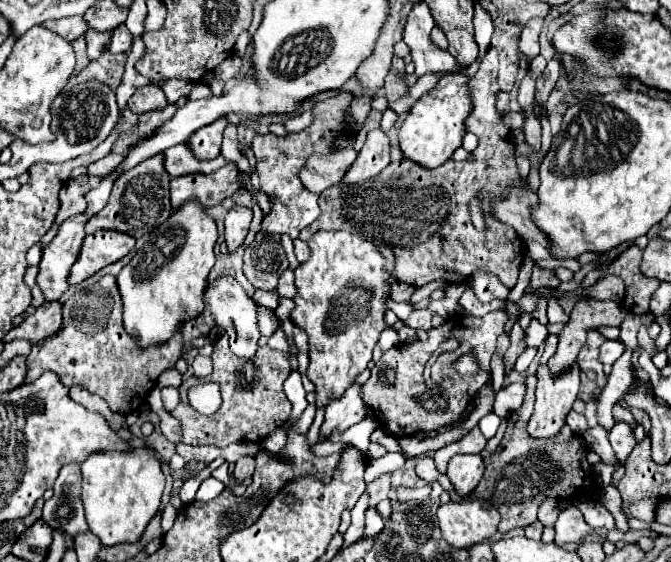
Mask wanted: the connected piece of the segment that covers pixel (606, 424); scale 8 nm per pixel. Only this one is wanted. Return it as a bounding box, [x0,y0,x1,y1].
[597,349,633,429]

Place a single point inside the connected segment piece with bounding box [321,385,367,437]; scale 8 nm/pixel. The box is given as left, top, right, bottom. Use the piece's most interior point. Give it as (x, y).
(348, 409)

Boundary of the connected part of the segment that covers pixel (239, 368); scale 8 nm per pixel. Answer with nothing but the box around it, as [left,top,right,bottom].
[171,334,293,447]

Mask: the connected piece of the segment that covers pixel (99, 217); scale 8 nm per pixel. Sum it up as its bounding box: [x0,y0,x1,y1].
[85,155,171,239]

